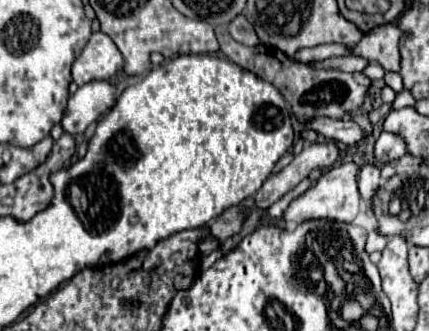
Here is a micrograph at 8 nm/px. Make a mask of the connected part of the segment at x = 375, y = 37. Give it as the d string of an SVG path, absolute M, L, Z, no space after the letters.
M385 24L377 26L377 30L371 30L369 34L363 34L361 42L349 46L353 56L363 56L369 62L381 64L385 70L399 72L399 38L401 30L397 24Z

